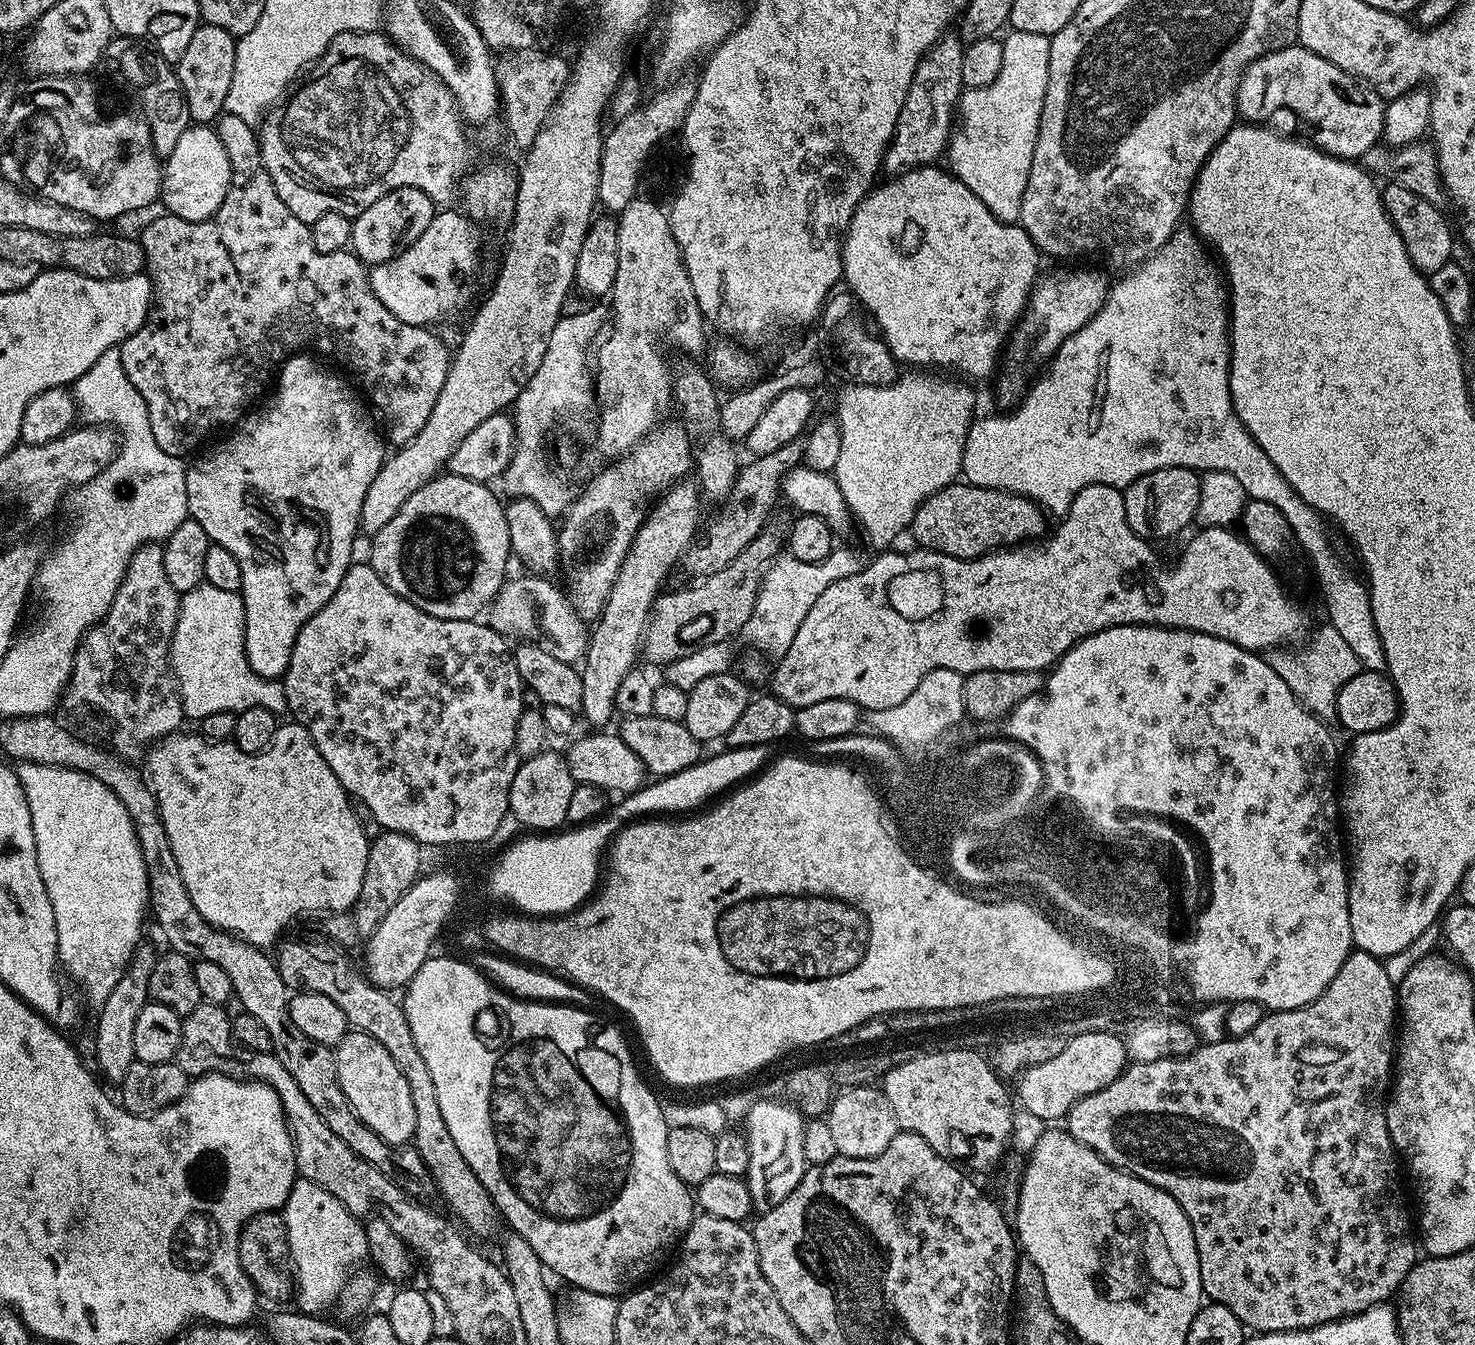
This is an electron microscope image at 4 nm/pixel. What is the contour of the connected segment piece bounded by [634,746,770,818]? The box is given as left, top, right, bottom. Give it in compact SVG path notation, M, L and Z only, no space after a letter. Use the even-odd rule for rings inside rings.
M765 746L728 748L723 751L718 753L717 756L710 757L709 760L708 757L701 759L699 764L690 766L678 774L670 774L645 783L644 787L634 794L637 817L644 818L649 814L684 814L689 810L699 809L701 806L707 805L713 798L727 793L733 786L755 777L770 760L769 749ZM699 804L704 805L699 806ZM687 808L692 809L687 810Z

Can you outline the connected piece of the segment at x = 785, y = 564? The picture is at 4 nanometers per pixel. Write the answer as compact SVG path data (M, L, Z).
M833 547L831 554L822 558L822 562L798 562L798 558L781 554L769 563L764 570L760 589L756 594L754 610L746 622L742 636L753 644L757 653L768 658L779 658L790 650L790 642L794 642L794 634L798 634L798 626L802 626L806 614L810 614L810 606L818 602L818 598L834 582L842 578L850 578L850 574L860 571L862 560L859 560L848 548Z

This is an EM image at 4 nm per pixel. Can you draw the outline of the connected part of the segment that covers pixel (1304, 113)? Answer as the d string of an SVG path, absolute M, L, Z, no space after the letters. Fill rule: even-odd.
M1299 46L1283 48L1254 61L1242 74L1236 111L1245 121L1268 122L1275 112L1289 112L1312 131L1311 143L1340 160L1359 161L1384 134L1386 101L1369 84Z

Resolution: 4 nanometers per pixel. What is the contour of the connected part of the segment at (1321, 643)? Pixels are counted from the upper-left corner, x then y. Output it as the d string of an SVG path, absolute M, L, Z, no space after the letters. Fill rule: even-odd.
M1324 626L1305 643L1295 650L1272 650L1266 656L1268 665L1275 670L1290 686L1290 690L1297 696L1312 715L1319 717L1325 722L1336 718L1336 699L1346 686L1346 682L1355 680L1362 670L1358 658L1353 650L1331 626ZM1316 636L1316 637L1315 637Z

